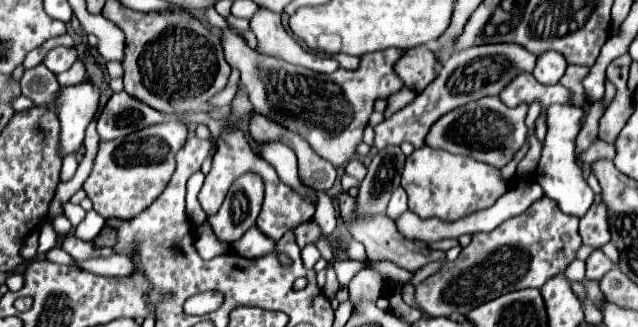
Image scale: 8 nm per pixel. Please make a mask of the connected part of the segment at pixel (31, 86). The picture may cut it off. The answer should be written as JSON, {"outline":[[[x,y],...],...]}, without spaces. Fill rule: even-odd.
{"outline":[[[38,64],[30,70],[24,72],[22,76],[22,94],[32,98],[36,106],[42,106],[42,108],[54,108],[50,104],[50,100],[54,98],[54,94],[60,90],[58,88],[58,80],[56,80],[56,74],[52,74],[44,64]]]}

